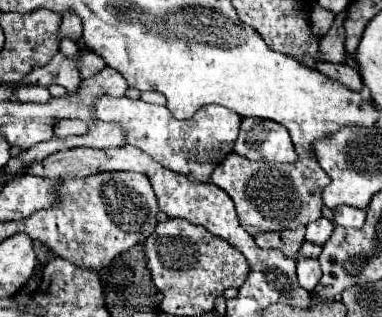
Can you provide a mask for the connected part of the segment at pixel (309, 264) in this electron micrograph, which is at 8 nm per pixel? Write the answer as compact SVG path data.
M298 257L296 259L296 265L298 265L298 281L300 285L306 289L306 291L312 291L318 281L320 281L320 265L318 265L318 259L308 259L308 257Z

